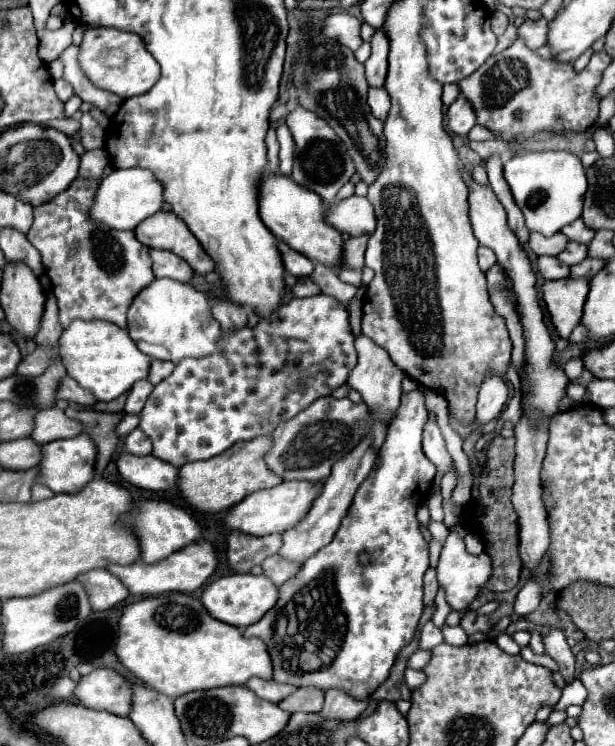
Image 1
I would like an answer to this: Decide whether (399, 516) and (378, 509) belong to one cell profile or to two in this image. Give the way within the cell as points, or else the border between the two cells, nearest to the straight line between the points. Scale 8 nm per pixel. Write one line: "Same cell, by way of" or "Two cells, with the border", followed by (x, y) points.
Same cell, by way of (388, 515)

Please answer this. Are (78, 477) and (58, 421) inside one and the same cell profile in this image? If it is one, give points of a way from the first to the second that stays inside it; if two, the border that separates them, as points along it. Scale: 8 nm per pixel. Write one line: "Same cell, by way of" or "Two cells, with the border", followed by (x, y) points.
Two cells, with the border (43, 445), (49, 444), (50, 442), (54, 442), (54, 440), (75, 438), (76, 436), (85, 433)

